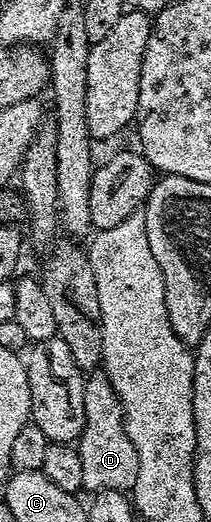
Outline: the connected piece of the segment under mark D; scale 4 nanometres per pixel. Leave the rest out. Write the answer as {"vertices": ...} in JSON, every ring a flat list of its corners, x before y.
{"vertices":[[99,370,84,379,85,426,79,435,77,447,81,454,83,488,88,493,125,492,130,493,137,482,137,450,129,442,129,434,123,425,123,407,109,382]]}

